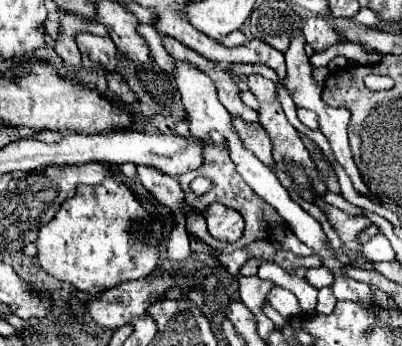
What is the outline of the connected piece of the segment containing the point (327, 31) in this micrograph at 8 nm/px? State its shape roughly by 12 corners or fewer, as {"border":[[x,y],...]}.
{"border":[[308,18],[302,28],[306,44],[324,52],[338,40],[324,18]]}

